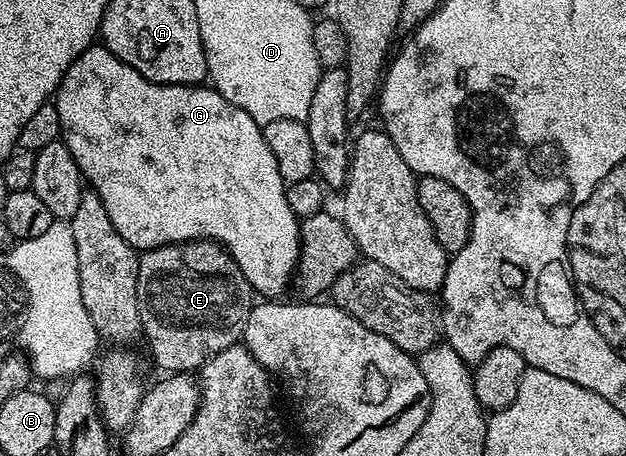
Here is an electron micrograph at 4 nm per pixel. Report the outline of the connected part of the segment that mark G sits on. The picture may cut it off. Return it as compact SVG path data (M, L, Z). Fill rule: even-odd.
M93 44L86 52L82 52L70 64L70 68L64 73L64 78L60 81L60 87L54 95L54 104L58 108L58 120L62 120L62 141L70 148L70 156L78 164L80 173L84 175L84 181L90 187L91 193L97 194L102 200L102 208L106 208L106 216L110 216L110 221L126 240L138 252L153 250L159 246L172 246L176 242L199 242L207 240L209 242L221 243L228 255L242 268L242 276L246 276L248 283L252 285L253 291L257 295L268 300L276 300L287 286L291 285L296 263L300 260L300 223L301 219L290 212L290 204L286 204L286 185L282 172L278 172L278 163L274 161L274 152L270 152L270 147L264 139L264 131L242 108L230 104L226 96L222 96L208 84L198 86L179 86L178 84L158 84L146 80L130 64L118 60L114 52L110 52L103 44Z

